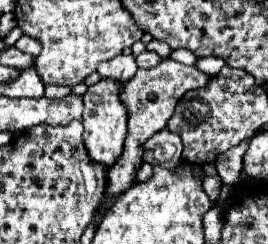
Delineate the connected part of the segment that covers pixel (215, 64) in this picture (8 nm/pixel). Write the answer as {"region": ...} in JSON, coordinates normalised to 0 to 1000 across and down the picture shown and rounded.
{"region":[[[780,230],[780,238],[743,238],[743,254],[735,254],[728,270],[757,279],[757,295],[780,295],[787,311],[810,311],[810,295],[817,295],[840,262],[847,262],[847,254],[840,254],[832,238],[817,238],[817,230]]]}

